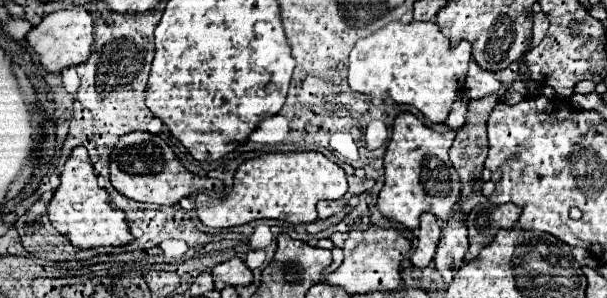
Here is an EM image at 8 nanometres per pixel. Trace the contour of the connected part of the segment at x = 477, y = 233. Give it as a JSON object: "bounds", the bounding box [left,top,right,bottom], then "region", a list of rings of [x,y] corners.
{"bounds":[466,203,522,261],"region":[[[504,203],[504,205],[478,205],[470,215],[468,215],[468,239],[470,247],[466,253],[466,261],[472,261],[478,257],[478,253],[492,243],[496,233],[500,229],[512,229],[514,223],[518,221],[522,209],[514,203]]]}

